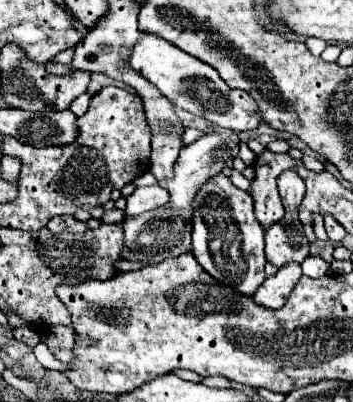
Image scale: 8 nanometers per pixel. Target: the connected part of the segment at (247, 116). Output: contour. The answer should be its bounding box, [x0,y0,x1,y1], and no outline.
[130,35,260,131]

